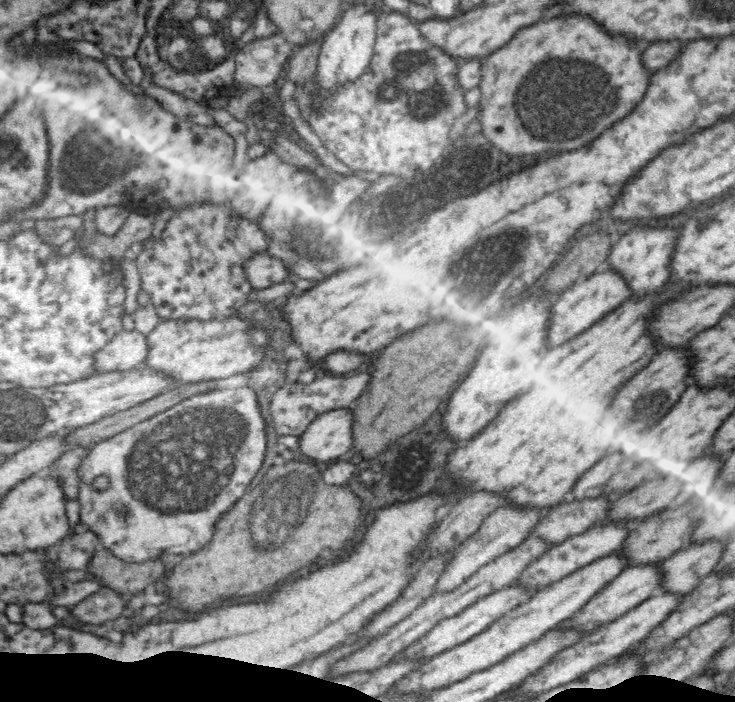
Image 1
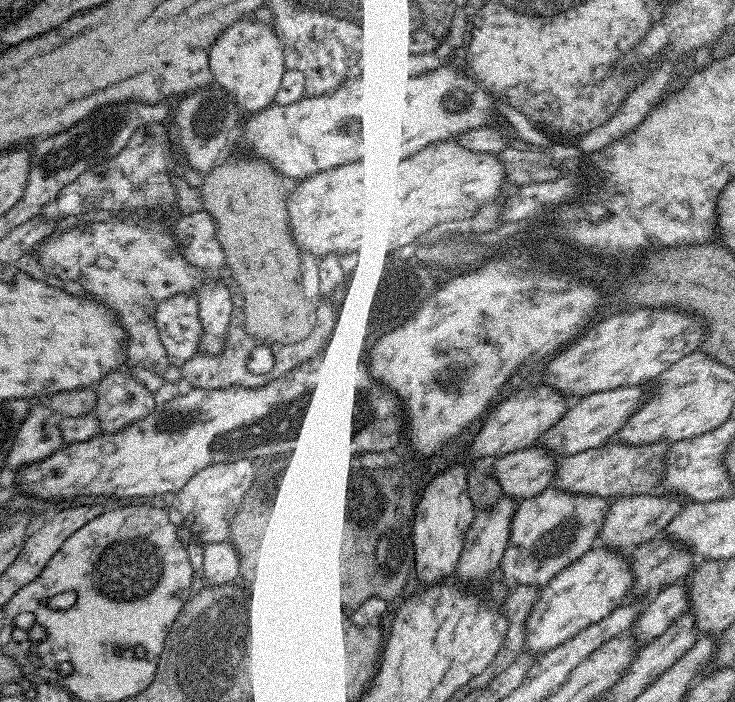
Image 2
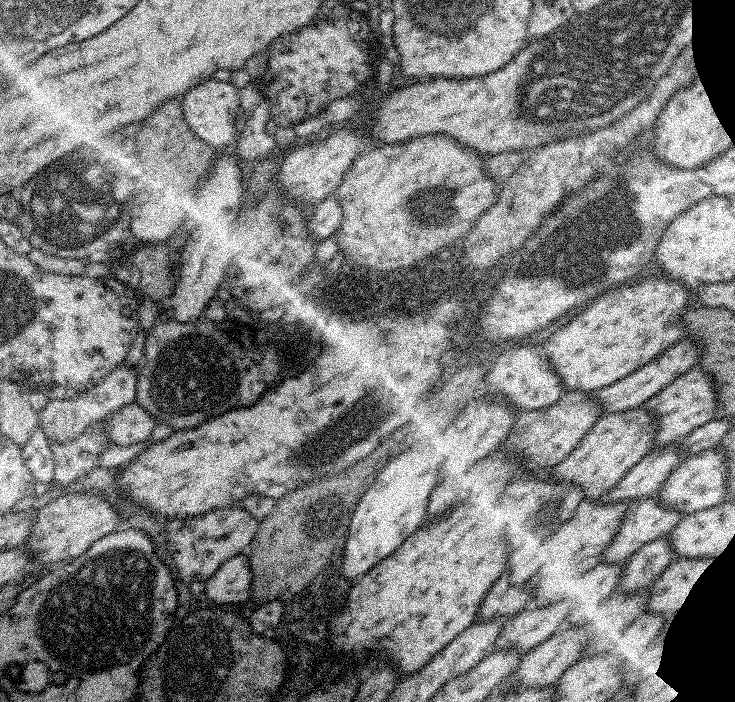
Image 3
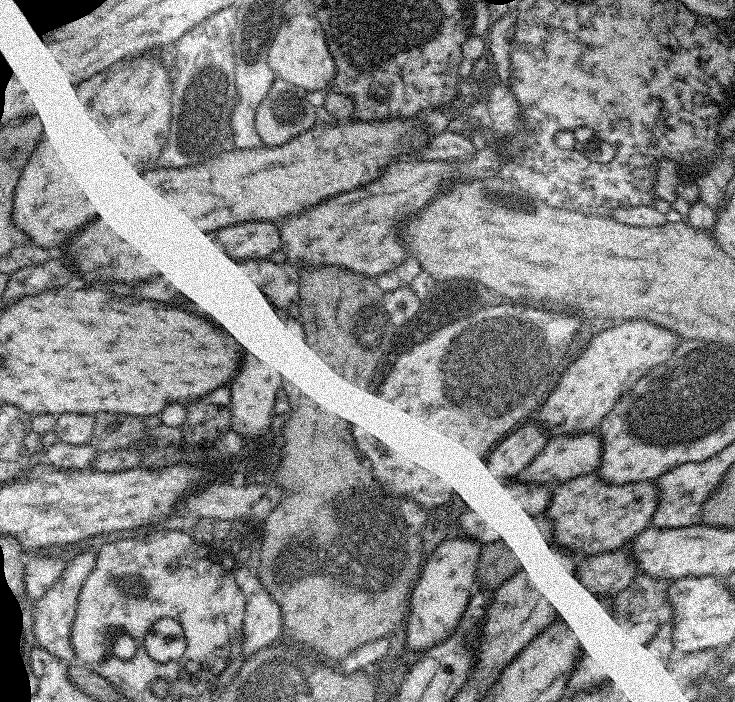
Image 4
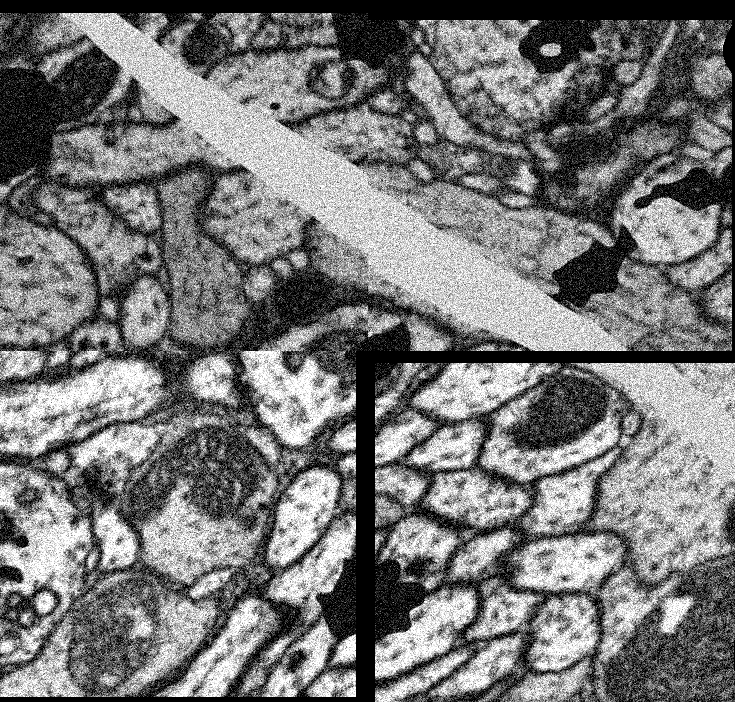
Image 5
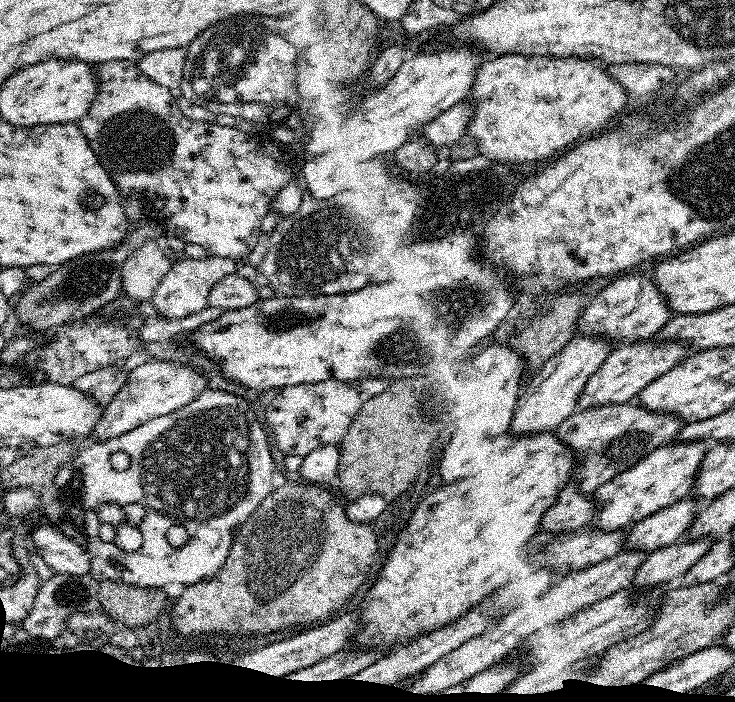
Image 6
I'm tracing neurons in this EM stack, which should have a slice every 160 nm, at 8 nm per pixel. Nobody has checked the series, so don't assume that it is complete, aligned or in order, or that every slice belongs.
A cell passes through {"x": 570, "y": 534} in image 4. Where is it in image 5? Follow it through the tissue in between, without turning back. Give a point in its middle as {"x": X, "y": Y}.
{"x": 471, "y": 497}

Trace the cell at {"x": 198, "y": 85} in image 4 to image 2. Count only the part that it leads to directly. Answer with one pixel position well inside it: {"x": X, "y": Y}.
{"x": 60, "y": 161}

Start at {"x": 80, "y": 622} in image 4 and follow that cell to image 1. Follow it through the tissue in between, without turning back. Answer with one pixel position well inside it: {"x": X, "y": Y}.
{"x": 177, "y": 473}

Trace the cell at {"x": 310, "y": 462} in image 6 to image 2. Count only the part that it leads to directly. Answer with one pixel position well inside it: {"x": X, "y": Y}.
{"x": 221, "y": 563}

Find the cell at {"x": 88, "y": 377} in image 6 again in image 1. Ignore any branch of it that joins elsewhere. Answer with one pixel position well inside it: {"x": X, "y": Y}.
{"x": 129, "y": 348}

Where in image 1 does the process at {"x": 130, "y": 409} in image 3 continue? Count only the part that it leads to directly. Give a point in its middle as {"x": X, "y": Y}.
{"x": 263, "y": 271}

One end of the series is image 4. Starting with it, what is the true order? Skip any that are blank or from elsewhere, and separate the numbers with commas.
4, 5, 2, 6, 3, 1

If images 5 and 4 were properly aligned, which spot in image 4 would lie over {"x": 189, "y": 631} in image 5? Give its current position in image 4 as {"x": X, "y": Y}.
{"x": 348, "y": 692}

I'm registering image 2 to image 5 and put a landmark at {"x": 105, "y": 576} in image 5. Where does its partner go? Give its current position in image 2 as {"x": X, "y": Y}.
{"x": 197, "y": 606}

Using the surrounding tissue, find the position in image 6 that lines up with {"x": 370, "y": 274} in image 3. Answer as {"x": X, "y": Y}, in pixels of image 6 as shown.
{"x": 519, "y": 161}

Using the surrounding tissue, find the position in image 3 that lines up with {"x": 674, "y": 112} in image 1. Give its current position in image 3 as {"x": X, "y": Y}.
{"x": 551, "y": 202}

